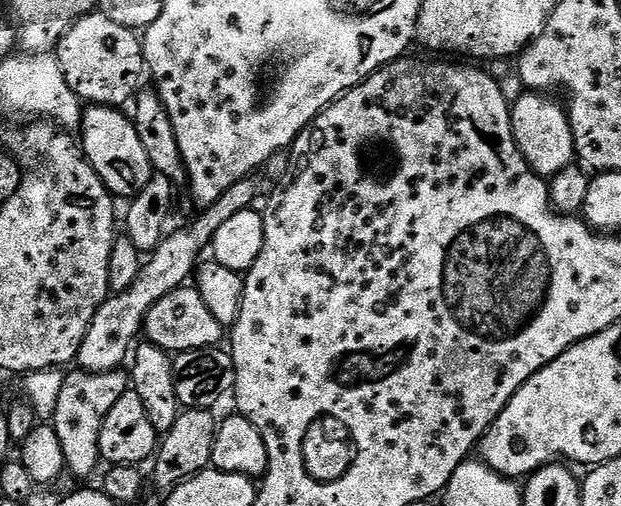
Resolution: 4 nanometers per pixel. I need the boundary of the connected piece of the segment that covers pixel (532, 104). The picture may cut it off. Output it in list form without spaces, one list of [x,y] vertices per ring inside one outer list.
[[[526,91],[511,106],[514,139],[526,159],[526,163],[545,179],[558,175],[576,156],[572,128],[568,122],[568,110],[563,104],[551,101],[551,96],[540,91]]]

